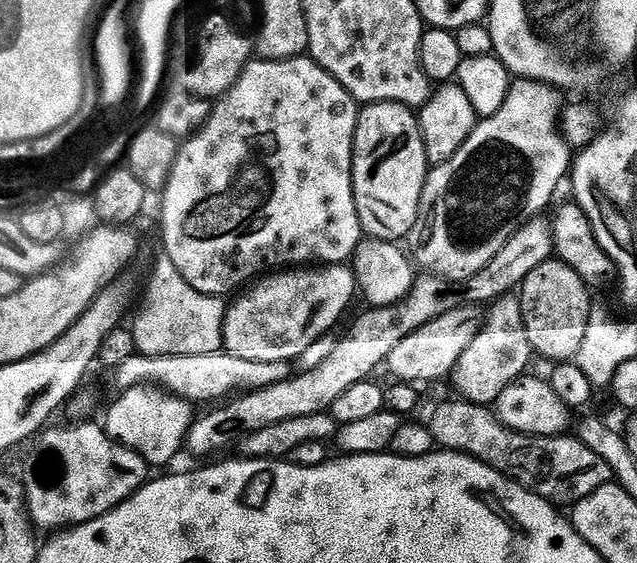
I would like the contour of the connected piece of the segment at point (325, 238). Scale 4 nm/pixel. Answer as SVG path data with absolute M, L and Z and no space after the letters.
M301 55L285 61L248 61L237 81L213 104L212 113L203 125L179 142L176 156L168 171L168 180L164 182L159 194L160 237L164 240L162 253L170 257L170 262L174 263L182 279L198 292L224 299L228 297L227 293L235 294L241 287L269 271L308 267L313 263L327 267L347 262L362 240L356 200L352 194L352 144L357 116L357 101L349 95L346 87L342 87L342 83L338 83L338 79L334 79L334 75L330 75L311 57Z

